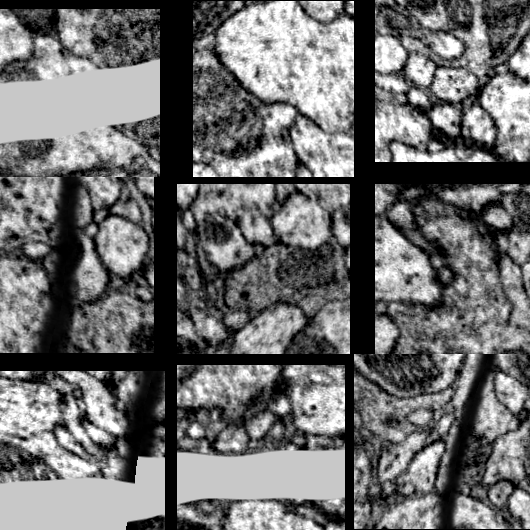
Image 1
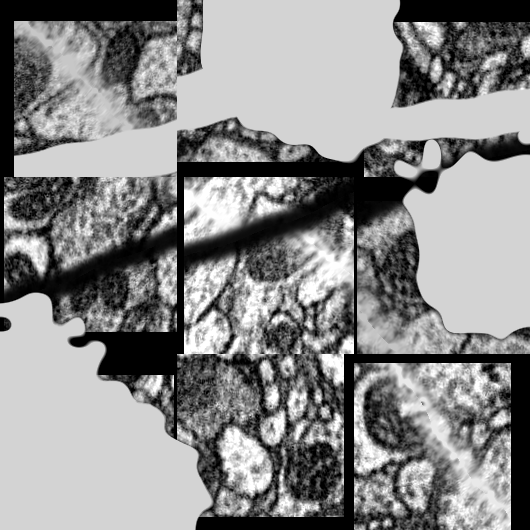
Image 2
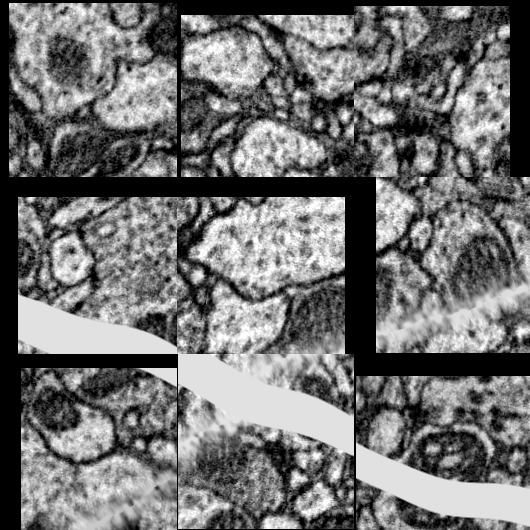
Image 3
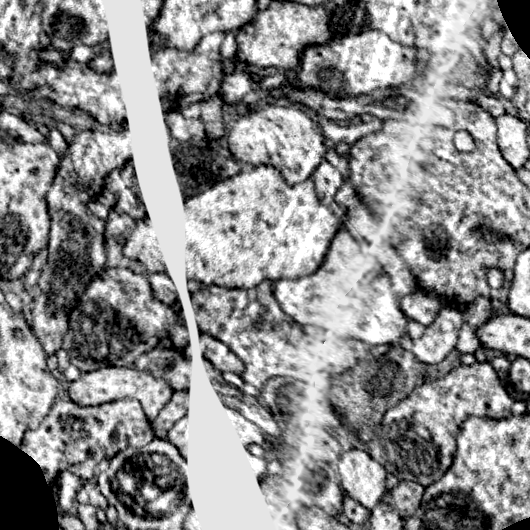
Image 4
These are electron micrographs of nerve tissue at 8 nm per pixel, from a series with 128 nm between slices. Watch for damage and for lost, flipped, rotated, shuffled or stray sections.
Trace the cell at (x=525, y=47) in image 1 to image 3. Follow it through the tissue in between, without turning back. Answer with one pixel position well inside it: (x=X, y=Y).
(x=72, y=430)

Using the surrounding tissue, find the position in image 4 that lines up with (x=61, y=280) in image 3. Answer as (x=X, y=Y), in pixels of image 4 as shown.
(x=529, y=156)

